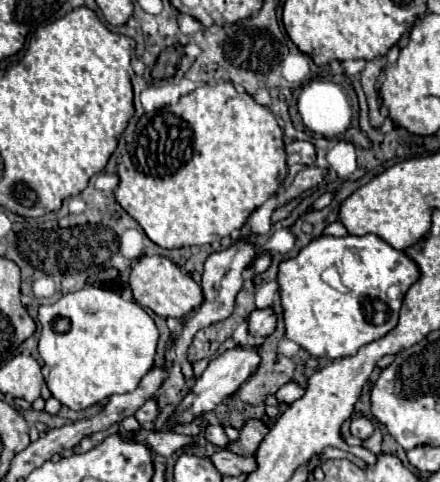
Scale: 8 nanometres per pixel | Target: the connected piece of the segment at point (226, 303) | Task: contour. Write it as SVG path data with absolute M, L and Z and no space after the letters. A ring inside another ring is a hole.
M248 239L228 247L226 251L218 251L218 253L212 253L206 263L204 263L204 273L202 273L202 291L204 291L204 305L198 307L198 311L192 313L192 319L188 321L186 329L184 329L184 339L178 343L178 361L182 365L182 371L186 375L186 379L192 379L192 367L190 363L186 361L186 347L190 345L192 341L192 335L200 329L200 327L208 327L210 323L216 321L222 321L226 319L232 309L234 309L234 299L238 295L238 291L242 289L242 271L248 267L248 263L252 261L254 257L254 247ZM198 319L198 321L196 321ZM196 323L196 325L194 325Z

